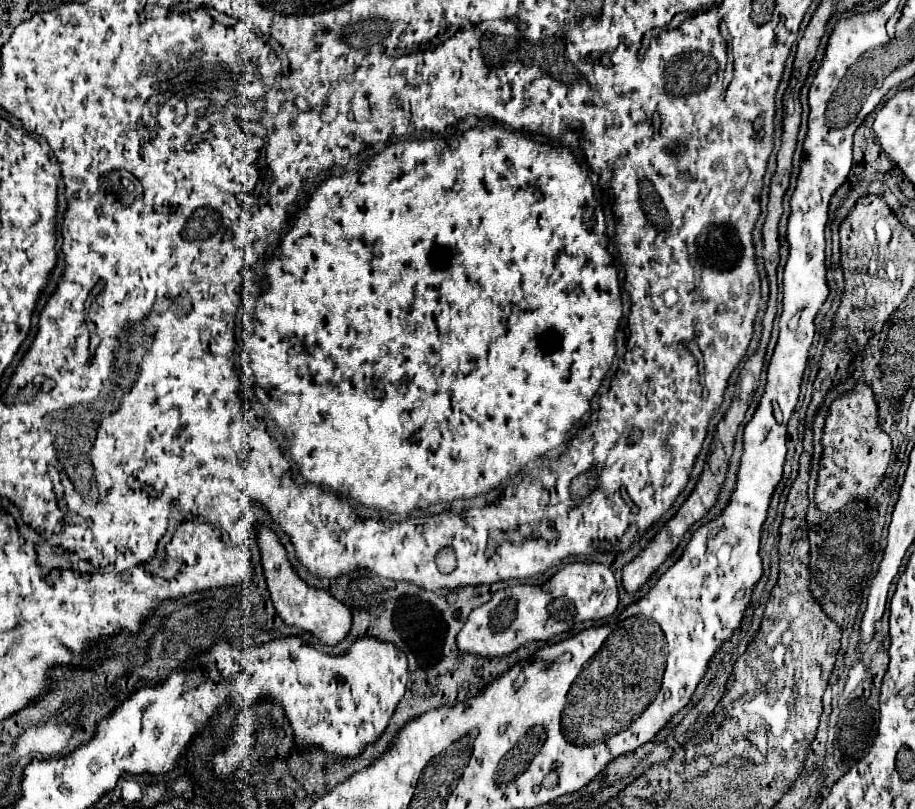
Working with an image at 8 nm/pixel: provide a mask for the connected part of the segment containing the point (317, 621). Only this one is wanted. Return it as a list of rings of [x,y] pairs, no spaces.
[[[255,525],[255,537],[261,553],[261,567],[267,581],[267,589],[271,595],[271,601],[279,613],[279,617],[293,627],[299,627],[311,635],[315,635],[325,645],[337,645],[345,639],[349,627],[351,627],[351,609],[347,609],[341,601],[337,601],[331,593],[321,593],[315,587],[309,587],[293,569],[293,565],[287,559],[285,547],[279,543],[277,535],[265,527]]]

